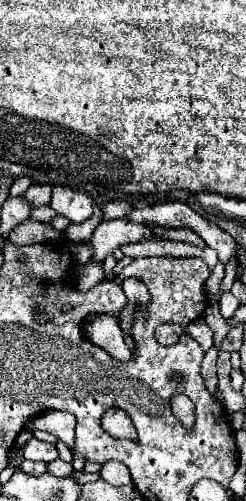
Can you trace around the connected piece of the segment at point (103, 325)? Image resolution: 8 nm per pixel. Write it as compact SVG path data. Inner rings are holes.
M94 315L84 323L84 335L90 343L102 347L116 361L130 361L132 353L124 343L124 333L114 315Z

